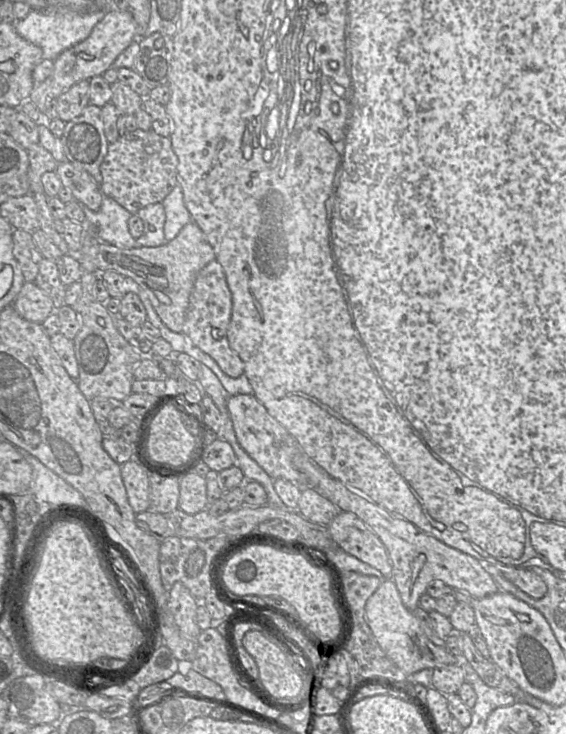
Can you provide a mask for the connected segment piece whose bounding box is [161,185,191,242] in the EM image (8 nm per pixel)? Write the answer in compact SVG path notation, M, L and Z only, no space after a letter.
M179 185L161 203L165 210L164 237L167 242L174 239L191 221L191 215L184 204L183 191Z

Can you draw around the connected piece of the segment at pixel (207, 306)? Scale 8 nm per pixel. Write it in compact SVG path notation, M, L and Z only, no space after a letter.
M214 259L199 271L195 279L182 333L188 336L195 346L211 356L225 374L237 378L244 374L245 365L228 341L231 315L232 295L223 267Z

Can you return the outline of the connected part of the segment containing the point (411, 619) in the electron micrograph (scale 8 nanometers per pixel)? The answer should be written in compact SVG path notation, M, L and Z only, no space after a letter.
M391 579L383 580L378 590L367 601L365 618L383 652L407 676L412 676L423 669L445 667L459 664L461 661L445 647L438 646L429 640L419 619L403 605L397 587Z

